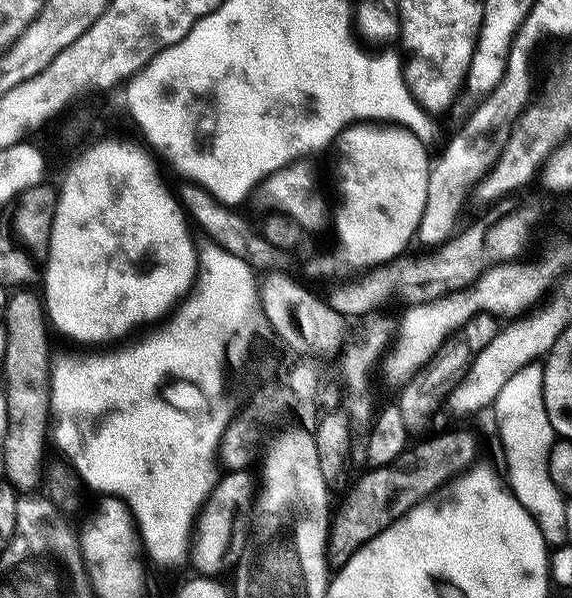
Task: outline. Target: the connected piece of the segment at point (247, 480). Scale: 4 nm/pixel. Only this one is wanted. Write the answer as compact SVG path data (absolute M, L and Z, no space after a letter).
M250 469L246 470L232 470L230 472L224 473L219 479L218 485L215 486L215 491L211 493L210 498L207 499L206 505L203 506L200 511L199 517L197 519L196 526L193 530L193 537L191 540L191 549L189 551L189 562L192 562L196 566L198 573L203 576L219 576L223 573L222 570L229 571L236 565L236 562L239 561L240 556L242 555L242 550L246 548L246 544L249 541L249 533L247 534L247 529L251 526L251 510L253 514L253 507L257 502L257 478L255 480L254 476L251 475L252 471Z

